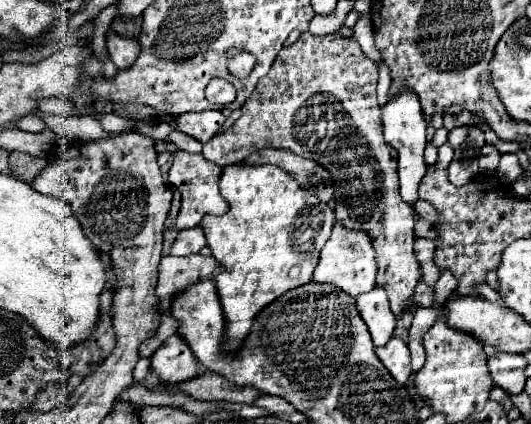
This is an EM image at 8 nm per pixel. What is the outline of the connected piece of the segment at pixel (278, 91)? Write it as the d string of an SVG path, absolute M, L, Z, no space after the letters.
M303 32L295 44L279 52L269 74L259 80L255 92L243 104L239 120L227 132L213 136L203 146L203 156L213 164L227 166L245 160L249 154L263 148L283 148L291 150L297 156L315 160L323 168L329 168L337 184L333 196L337 204L335 220L339 224L347 224L347 228L363 228L367 234L371 234L379 266L375 286L385 288L393 314L401 316L411 304L415 286L421 278L421 268L413 254L415 210L399 196L397 164L391 156L391 146L387 144L387 140L383 140L383 122L379 116L379 104L375 94L377 80L377 64L363 54L353 38L345 38L341 34L313 36L311 32Z

